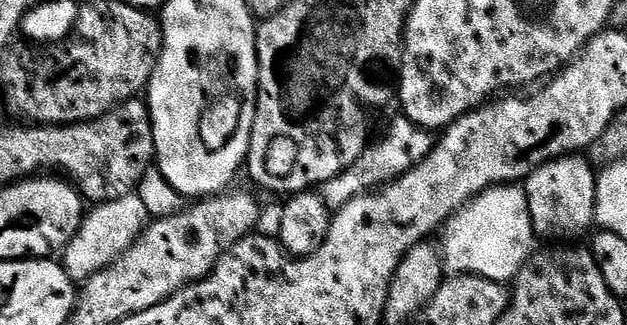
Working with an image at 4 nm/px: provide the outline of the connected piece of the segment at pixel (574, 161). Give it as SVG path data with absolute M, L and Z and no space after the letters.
M567 154L542 162L525 177L524 189L532 230L537 237L574 234L595 221L596 172L585 155Z

